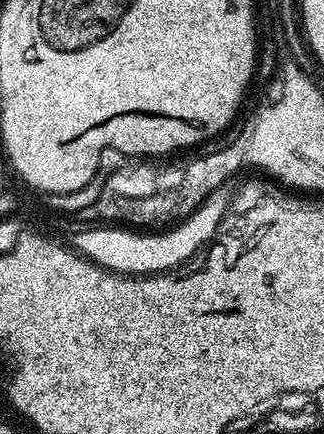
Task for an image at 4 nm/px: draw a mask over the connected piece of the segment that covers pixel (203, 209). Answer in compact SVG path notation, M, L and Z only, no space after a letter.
M232 180L223 182L202 201L190 216L169 228L160 230L163 231L161 233L147 234L147 231L135 233L117 229L123 227L99 225L85 227L85 230L77 232L69 242L70 246L80 256L88 257L89 260L97 265L101 265L113 272L126 275L155 275L168 272L178 268L179 263L188 262L194 253L212 240L219 223L228 212L229 203L235 192L235 185L233 184Z

